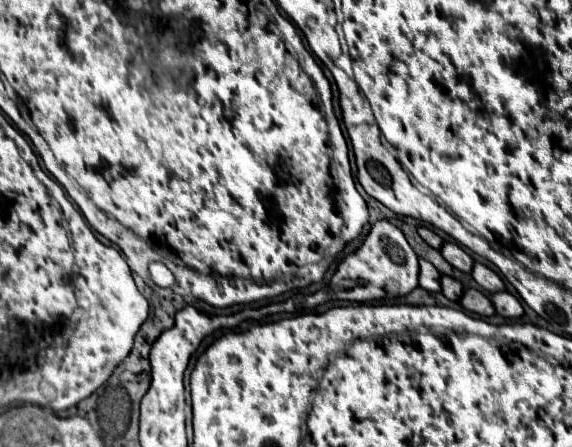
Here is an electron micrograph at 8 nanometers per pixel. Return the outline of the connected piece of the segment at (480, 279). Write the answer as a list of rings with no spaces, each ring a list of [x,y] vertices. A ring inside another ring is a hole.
[[[477,262],[477,264],[473,266],[471,276],[475,278],[475,282],[477,282],[481,288],[485,288],[485,290],[491,292],[491,294],[505,290],[505,284],[503,284],[503,280],[499,278],[499,274],[495,274],[495,272],[493,272],[489,266],[485,266],[485,264],[479,264],[479,262]]]

